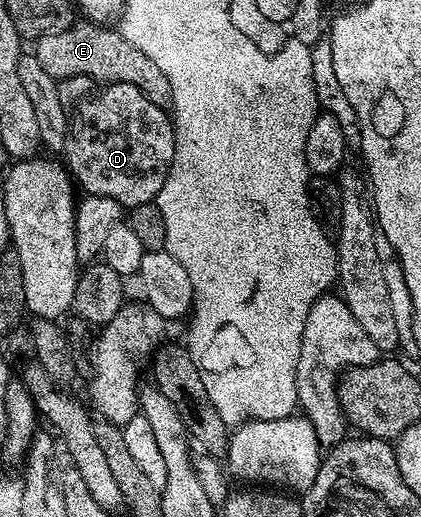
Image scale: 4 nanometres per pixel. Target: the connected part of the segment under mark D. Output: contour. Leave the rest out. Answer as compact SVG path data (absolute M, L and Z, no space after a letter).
M62 77L57 81L57 90L59 91L59 103L63 103L63 111L68 121L68 133L65 140L65 148L63 150L63 159L66 163L70 174L75 178L76 184L85 188L87 195L101 194L104 197L115 199L122 205L122 208L132 209L140 204L147 204L156 200L165 182L165 176L169 174L169 162L173 159L173 151L175 148L175 126L171 120L170 114L166 110L161 109L155 103L151 103L151 99L147 99L147 95L143 95L143 91L139 87L135 87L131 83L115 83L114 85L102 84L99 88L98 82L91 80L90 77Z

